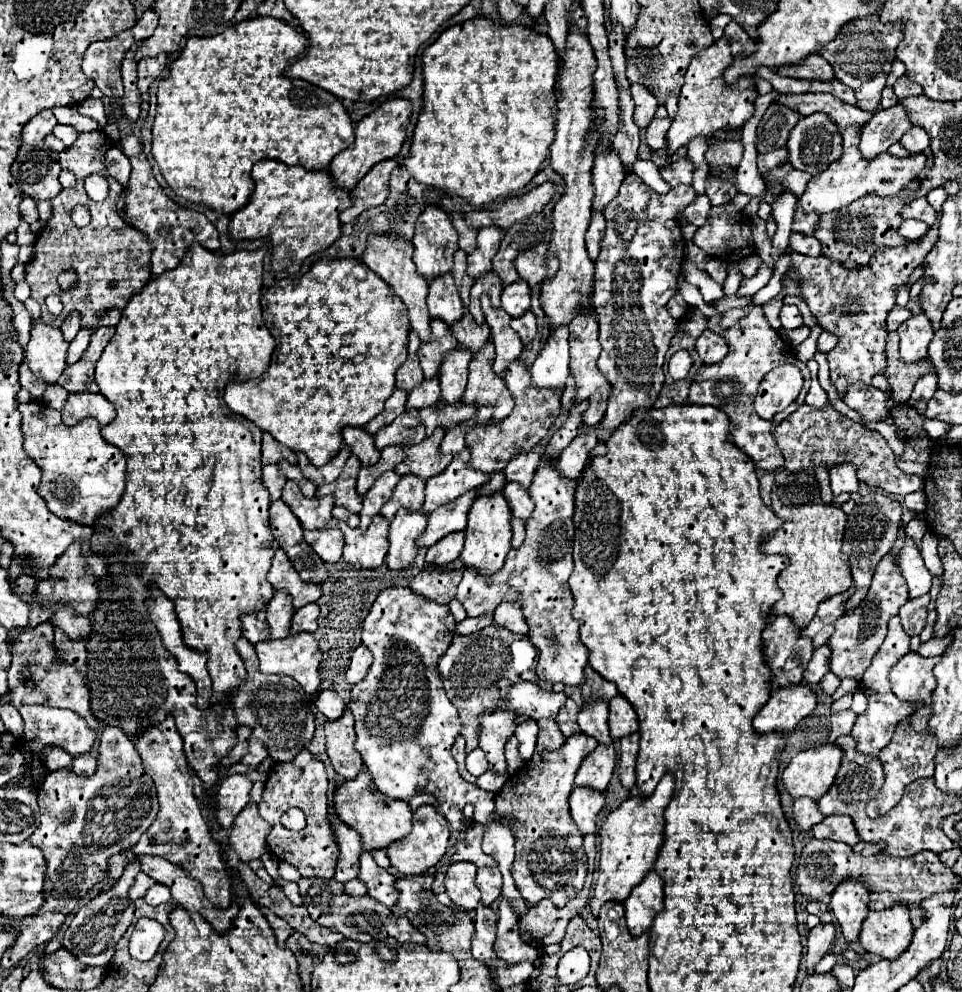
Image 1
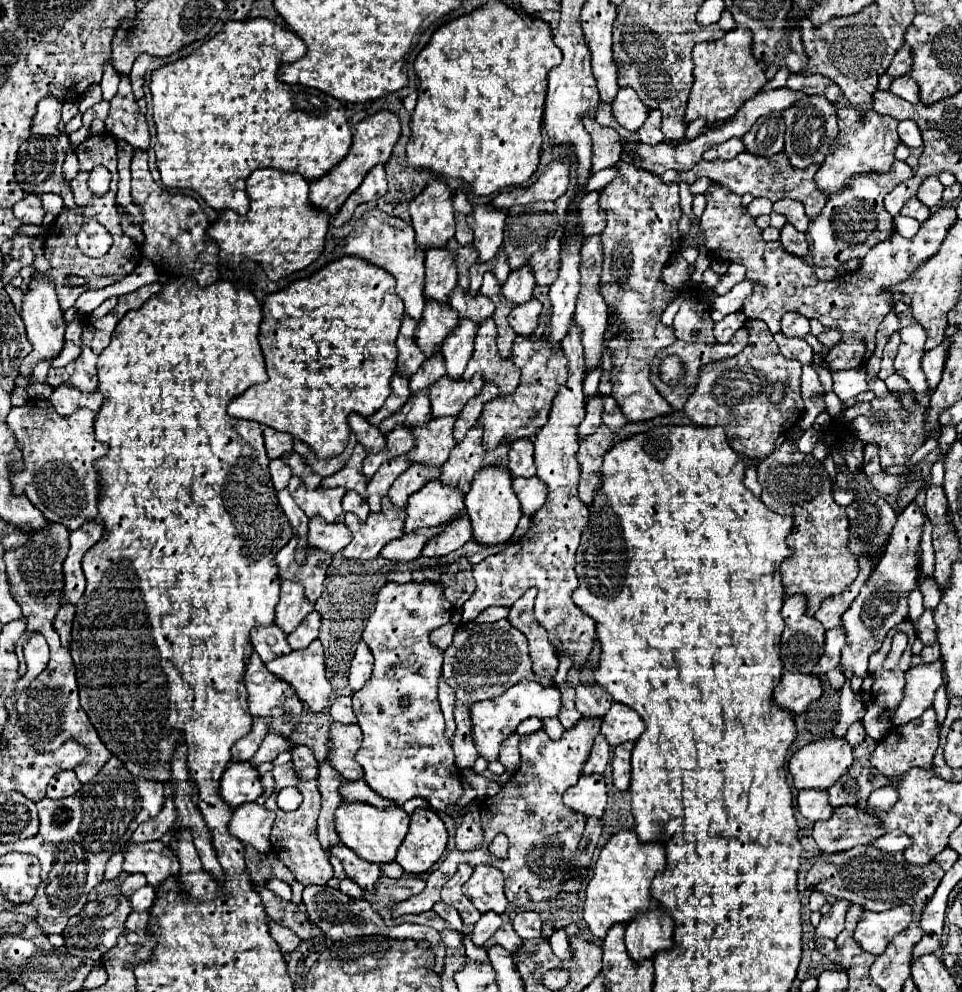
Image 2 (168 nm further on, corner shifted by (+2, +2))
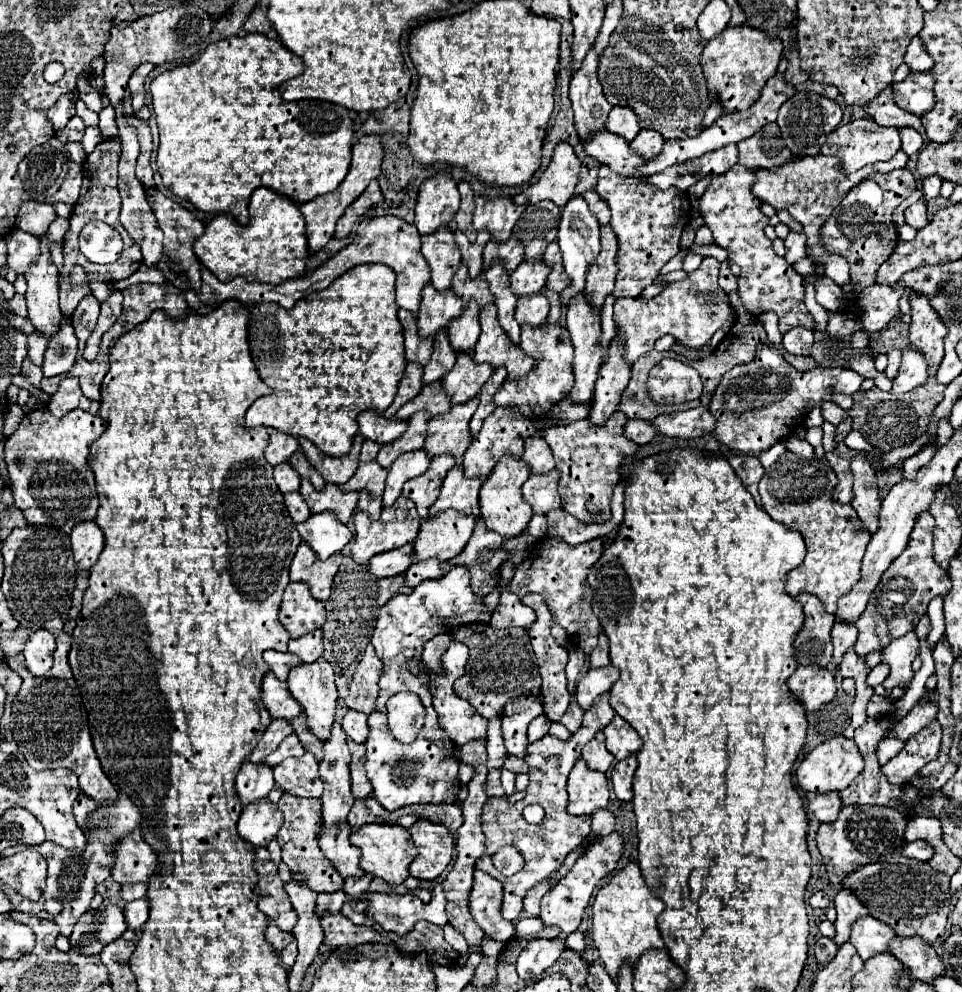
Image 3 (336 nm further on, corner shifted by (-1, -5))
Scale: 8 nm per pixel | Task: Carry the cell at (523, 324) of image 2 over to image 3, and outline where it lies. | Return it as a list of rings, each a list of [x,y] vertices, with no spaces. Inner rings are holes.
[[[534,294],[528,298],[518,298],[516,304],[516,320],[520,326],[540,326],[548,316],[548,300],[542,294]]]

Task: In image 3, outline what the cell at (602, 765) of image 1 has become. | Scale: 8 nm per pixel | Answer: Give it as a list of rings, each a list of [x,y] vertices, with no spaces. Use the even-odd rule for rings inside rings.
[[[598,732],[594,740],[590,740],[582,750],[582,760],[588,764],[590,770],[608,772],[614,764],[614,756],[604,746],[604,734]]]

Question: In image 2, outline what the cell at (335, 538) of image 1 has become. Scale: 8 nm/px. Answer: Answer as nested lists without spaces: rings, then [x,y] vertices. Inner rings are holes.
[[[313,517],[309,521],[307,543],[315,549],[321,549],[329,555],[339,553],[351,539],[351,531],[343,523],[343,519],[335,523],[327,523],[323,517]]]

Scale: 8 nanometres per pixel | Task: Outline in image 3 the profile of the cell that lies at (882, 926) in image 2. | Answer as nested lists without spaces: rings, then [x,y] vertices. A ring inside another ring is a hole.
[[[872,916],[860,918],[852,926],[852,934],[850,934],[850,942],[856,946],[862,960],[868,960],[880,952],[890,952],[892,938],[896,938],[896,932],[888,924]]]

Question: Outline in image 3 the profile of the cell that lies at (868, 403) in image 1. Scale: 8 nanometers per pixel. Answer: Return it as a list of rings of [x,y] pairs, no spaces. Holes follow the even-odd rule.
[[[760,344],[756,348],[756,358],[726,372],[712,394],[710,412],[716,418],[712,434],[734,454],[760,454],[772,444],[792,436],[810,410],[824,398],[834,394],[854,394],[860,390],[862,382],[864,378],[850,368],[818,366],[816,370],[800,374],[784,360],[780,350],[770,348],[770,344]]]

